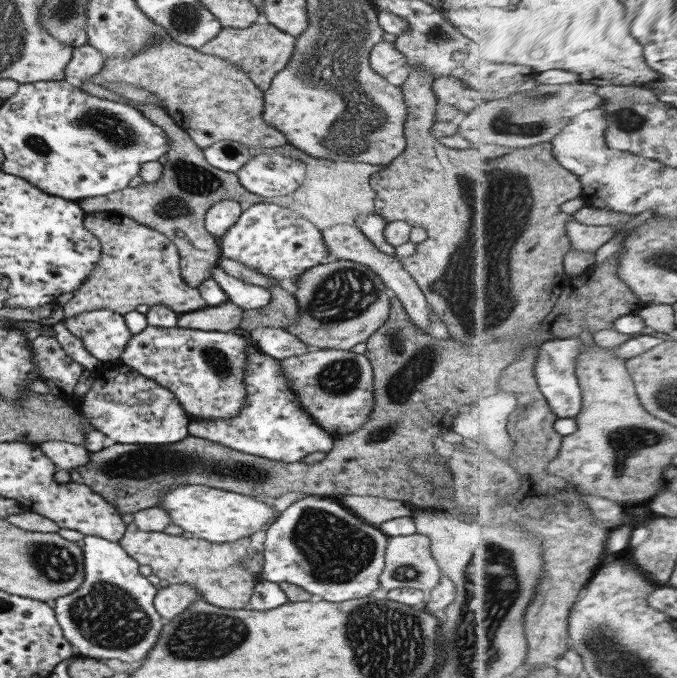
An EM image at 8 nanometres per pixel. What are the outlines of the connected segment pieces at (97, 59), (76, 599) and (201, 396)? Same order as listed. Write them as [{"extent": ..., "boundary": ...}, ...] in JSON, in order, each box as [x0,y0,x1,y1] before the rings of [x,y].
[{"extent":[63,44,108,79],"boundary":[[[83,44],[71,50],[71,58],[63,68],[65,78],[87,79],[97,74],[108,59],[96,48]]]},{"extent":[53,536,165,662],"boundary":[[[84,536],[83,540],[83,581],[71,594],[56,598],[53,602],[54,618],[61,629],[65,641],[75,650],[77,656],[95,659],[97,661],[120,660],[135,662],[145,658],[153,647],[159,632],[165,623],[156,614],[153,607],[155,587],[137,570],[138,564],[129,556],[121,545],[116,542],[96,537]]]},{"extent":[121,326,249,420],"boundary":[[[145,326],[121,350],[121,364],[167,388],[181,409],[195,420],[229,420],[242,410],[245,400],[243,372],[247,366],[249,337],[240,332],[207,332]]]}]

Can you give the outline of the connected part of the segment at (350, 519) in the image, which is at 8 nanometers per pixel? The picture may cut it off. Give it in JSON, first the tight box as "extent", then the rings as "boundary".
{"extent":[260,495,386,602],"boundary":[[[307,495],[281,511],[266,529],[263,542],[263,566],[260,580],[288,582],[327,602],[343,602],[363,598],[379,588],[377,578],[383,570],[386,536],[373,525],[351,514],[332,497]]]}

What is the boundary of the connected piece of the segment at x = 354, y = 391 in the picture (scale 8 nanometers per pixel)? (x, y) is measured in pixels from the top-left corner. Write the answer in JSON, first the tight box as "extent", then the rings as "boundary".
{"extent":[279,350,374,438],"boundary":[[[308,350],[307,353],[279,359],[281,376],[295,394],[303,413],[332,438],[361,428],[374,408],[372,368],[367,357],[352,350]]]}

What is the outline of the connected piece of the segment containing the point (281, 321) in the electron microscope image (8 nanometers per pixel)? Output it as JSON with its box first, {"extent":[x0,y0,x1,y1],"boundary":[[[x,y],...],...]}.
{"extent":[259,285,297,328],"boundary":[[[271,285],[267,288],[271,292],[270,306],[259,307],[259,312],[267,316],[267,326],[271,328],[289,325],[297,319],[297,302],[293,295],[288,294],[279,285]]]}

